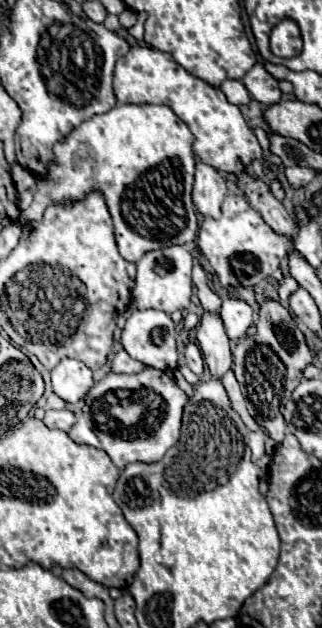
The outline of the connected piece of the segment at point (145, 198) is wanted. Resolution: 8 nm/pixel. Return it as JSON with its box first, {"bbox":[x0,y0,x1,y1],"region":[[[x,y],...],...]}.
{"bbox":[21,104,197,264],"region":[[[117,104],[107,114],[99,114],[79,124],[65,142],[59,142],[53,148],[55,162],[49,166],[47,176],[37,180],[33,202],[21,212],[21,222],[39,220],[49,204],[79,200],[87,192],[99,190],[103,192],[107,208],[113,216],[119,254],[125,260],[137,264],[139,258],[149,250],[193,242],[197,236],[197,218],[191,200],[195,174],[193,140],[195,136],[191,134],[189,126],[165,104]]]}

